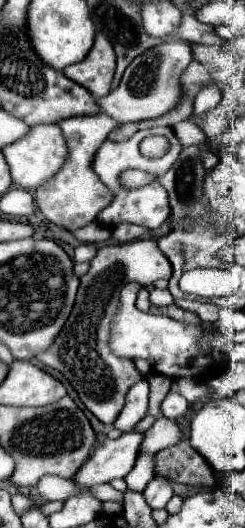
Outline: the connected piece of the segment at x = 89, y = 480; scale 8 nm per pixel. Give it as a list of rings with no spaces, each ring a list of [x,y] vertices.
[[[130,432],[128,436],[120,436],[118,440],[110,440],[106,438],[92,454],[90,460],[86,460],[80,468],[80,472],[76,474],[74,482],[78,486],[94,486],[94,484],[102,484],[102,482],[110,482],[114,478],[124,478],[136,462],[138,456],[138,448],[140,448],[140,436],[136,432]]]

